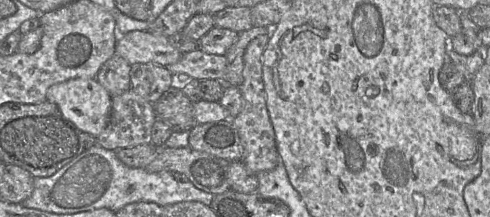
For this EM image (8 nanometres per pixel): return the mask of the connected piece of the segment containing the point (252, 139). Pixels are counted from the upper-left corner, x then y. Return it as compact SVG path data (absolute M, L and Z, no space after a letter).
M270 33L260 35L256 39L253 39L245 49L243 56L243 82L239 86L242 94L242 109L232 119L243 147L241 161L254 174L273 170L279 161L282 161L277 150L275 132L266 106L266 94L262 74L262 57L269 38Z

